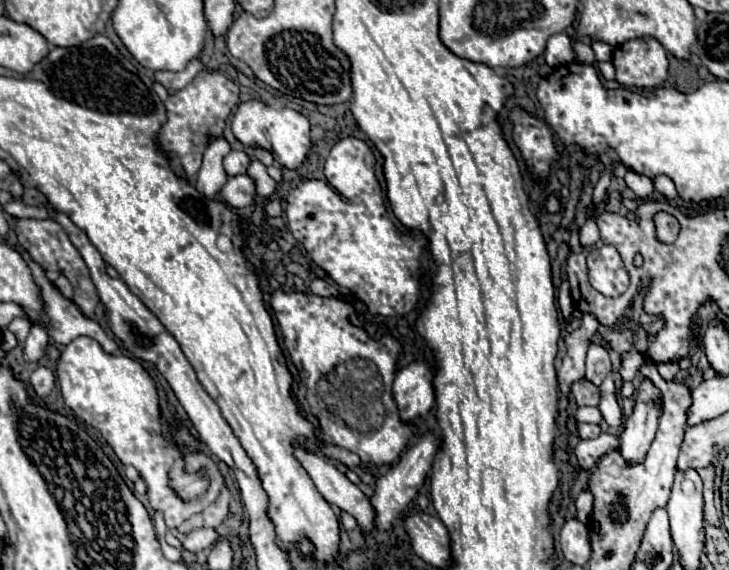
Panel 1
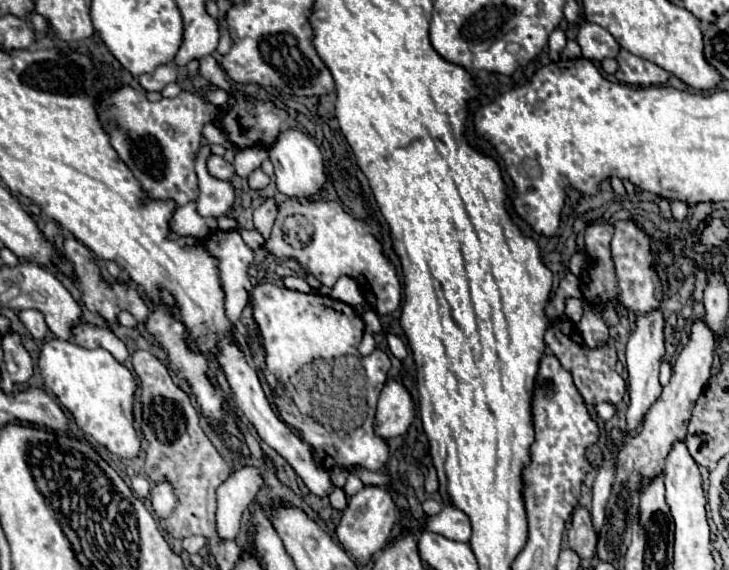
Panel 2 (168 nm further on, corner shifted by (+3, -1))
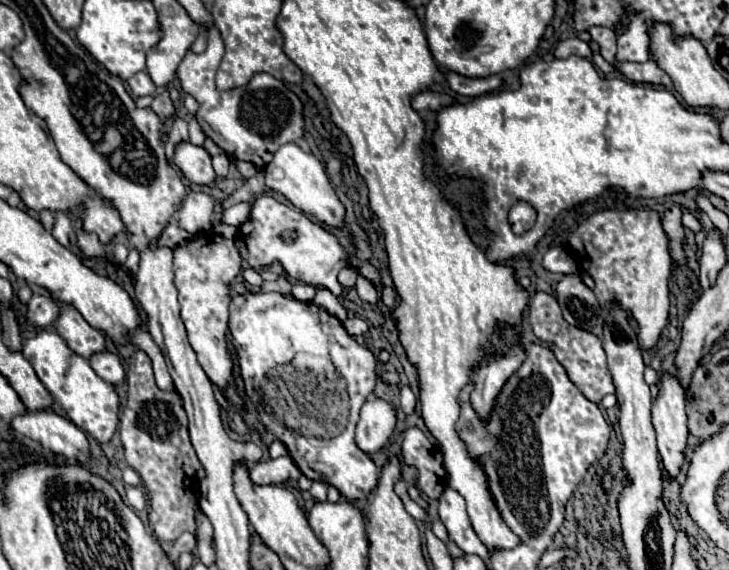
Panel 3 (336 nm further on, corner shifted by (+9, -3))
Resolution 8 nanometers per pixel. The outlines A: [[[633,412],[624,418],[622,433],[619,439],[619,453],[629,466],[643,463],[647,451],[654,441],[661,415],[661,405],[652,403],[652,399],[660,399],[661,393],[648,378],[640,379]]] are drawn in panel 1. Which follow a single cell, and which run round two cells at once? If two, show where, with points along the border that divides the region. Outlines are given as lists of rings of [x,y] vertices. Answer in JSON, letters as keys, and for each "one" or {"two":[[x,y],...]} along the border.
{"A":"one"}

